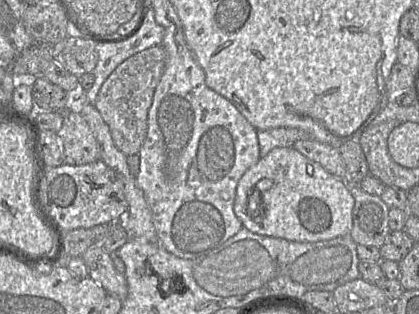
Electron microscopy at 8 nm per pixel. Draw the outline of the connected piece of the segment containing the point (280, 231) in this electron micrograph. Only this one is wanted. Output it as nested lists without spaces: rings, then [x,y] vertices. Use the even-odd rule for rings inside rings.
[[[293,147],[272,149],[266,156],[260,157],[238,181],[236,187],[234,212],[243,226],[251,232],[288,241],[317,242],[330,240],[338,236],[349,236],[352,228],[354,198],[350,193],[350,186],[342,179],[338,179]],[[261,179],[272,180],[269,190],[261,192],[257,183]]]

